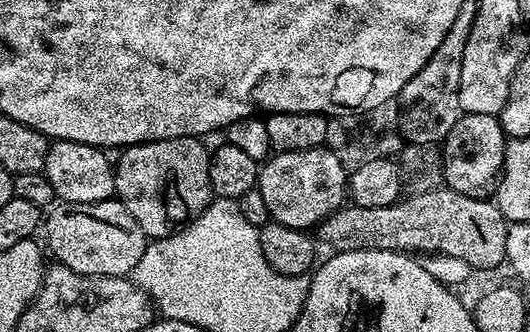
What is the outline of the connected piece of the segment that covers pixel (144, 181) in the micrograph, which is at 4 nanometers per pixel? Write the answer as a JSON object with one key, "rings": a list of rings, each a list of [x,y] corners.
{"rings":[[[193,135],[138,143],[124,150],[120,165],[114,167],[114,195],[136,217],[140,229],[151,240],[175,235],[209,205],[212,198],[208,165],[210,151]]]}

